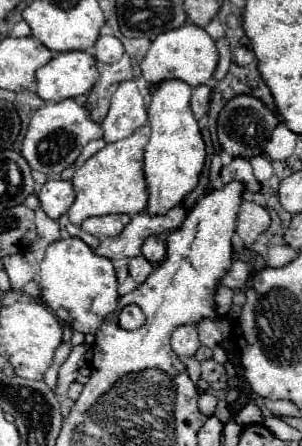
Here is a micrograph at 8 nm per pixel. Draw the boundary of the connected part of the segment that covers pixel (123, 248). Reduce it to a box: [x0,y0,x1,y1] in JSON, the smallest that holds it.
[95,205,187,259]

